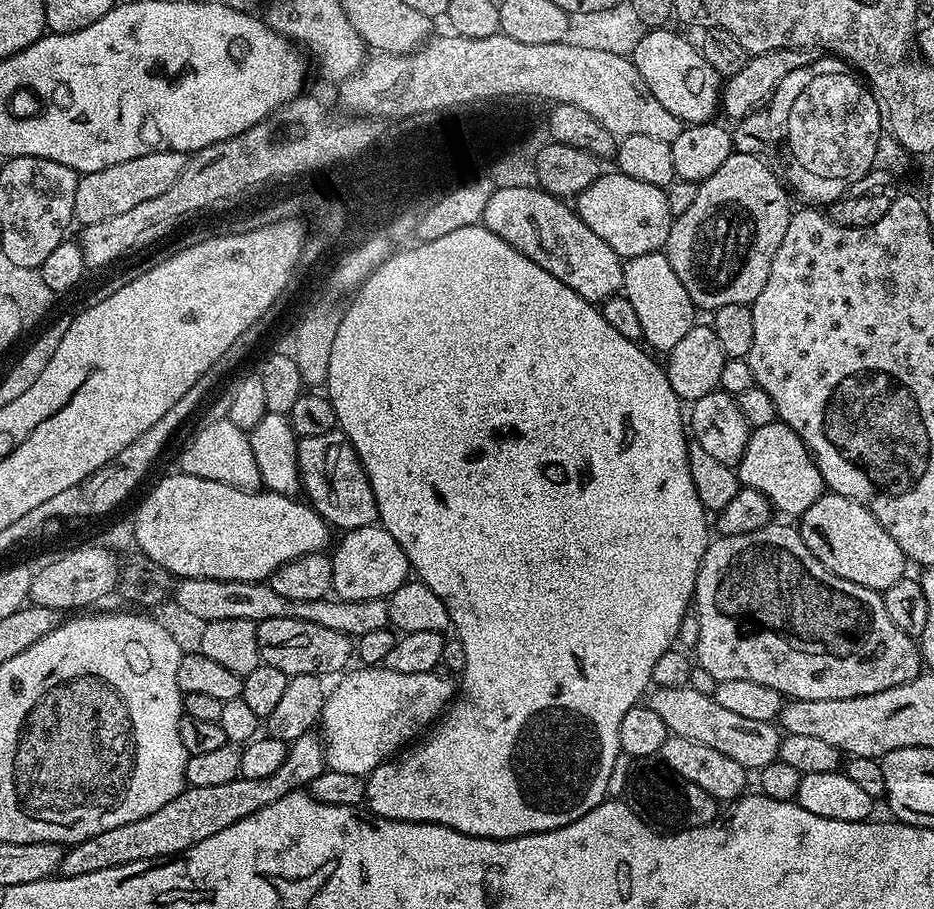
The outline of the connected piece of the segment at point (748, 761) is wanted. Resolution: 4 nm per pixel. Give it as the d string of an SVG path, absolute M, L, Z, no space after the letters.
M695 686L686 688L656 688L651 693L650 707L662 722L666 722L669 733L688 738L692 742L710 746L713 750L738 762L747 770L765 768L780 755L782 732L775 723L754 722L751 718L742 718L742 714L733 714L723 706L718 706L715 695L699 692Z

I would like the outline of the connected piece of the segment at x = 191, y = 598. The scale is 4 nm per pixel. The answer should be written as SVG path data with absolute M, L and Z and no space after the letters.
M190 578L180 580L175 585L175 600L182 611L197 616L200 622L222 618L246 618L259 622L266 618L293 616L302 622L314 622L314 626L326 626L326 630L338 630L338 634L346 634L350 638L359 638L362 634L371 634L373 630L389 627L387 599L363 600L362 602L335 598L287 600L280 594L274 594L274 590L266 582L251 584L250 582L226 582L210 578Z

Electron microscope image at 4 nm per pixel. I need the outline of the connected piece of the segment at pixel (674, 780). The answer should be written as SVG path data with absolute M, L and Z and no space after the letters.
M633 759L627 765L624 778L624 803L630 806L630 810L634 810L634 814L638 814L638 818L642 818L642 822L646 822L652 828L671 834L701 828L717 819L718 801L694 782L680 777L659 759Z

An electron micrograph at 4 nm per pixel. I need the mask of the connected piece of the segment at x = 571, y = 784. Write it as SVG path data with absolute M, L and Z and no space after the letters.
M483 223L462 226L461 229L453 230L450 234L443 235L442 238L414 244L413 248L408 248L405 252L393 251L388 260L374 269L351 297L350 303L352 305L345 310L344 316L342 314L339 317L337 333L334 334L334 342L330 348L326 395L328 401L334 406L339 431L343 432L346 439L354 446L354 450L366 470L368 481L374 492L374 502L378 506L380 527L386 529L390 534L394 534L394 542L398 542L398 546L402 546L411 571L415 573L421 584L434 590L434 594L438 594L446 606L455 639L460 640L462 650L466 650L466 666L459 677L459 680L461 679L460 684L458 680L459 691L461 688L464 693L461 696L459 693L453 699L447 715L423 737L423 740L425 739L424 744L417 743L415 746L401 751L395 758L384 761L373 772L368 773L364 781L364 799L367 811L371 815L381 816L387 820L441 824L467 836L477 836L487 840L509 840L510 838L525 836L531 832L549 832L555 828L566 826L570 822L582 818L582 814L594 810L594 806L601 804L609 795L608 783L617 775L614 770L614 762L621 759L622 756L618 742L618 726L622 726L622 718L626 714L626 710L637 707L641 703L640 695L644 691L646 691L645 693L649 691L652 684L654 662L658 662L658 658L662 658L662 654L666 654L673 647L683 618L689 615L690 605L696 595L698 570L702 566L702 558L710 543L710 535L708 536L710 516L704 511L702 502L698 498L698 490L694 490L694 478L690 478L690 462L688 461L690 440L686 435L685 421L684 424L680 421L682 402L674 394L668 381L667 371L662 367L661 361L659 364L655 360L655 358L657 359L655 355L645 351L637 341L618 334L617 330L614 330L614 327L606 322L601 309L593 301L584 300L578 294L574 294L574 290L570 290L570 286L558 282L558 278L554 278L554 274L546 274L546 270L542 270L542 266L538 266L538 262L530 262L530 258L526 258L526 254L518 254L518 250L514 250L514 246L502 242L502 238L498 238L498 234L494 234L490 229L484 227Z

